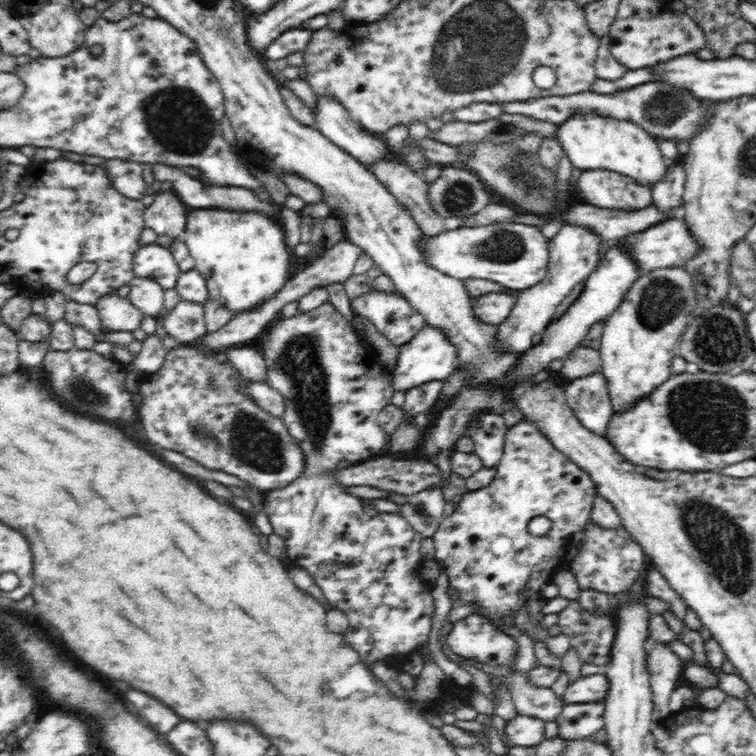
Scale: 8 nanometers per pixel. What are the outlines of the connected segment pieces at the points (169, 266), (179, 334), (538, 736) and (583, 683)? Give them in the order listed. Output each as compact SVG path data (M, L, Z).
M157 242L142 245L133 258L135 277L154 278L164 290L174 288L182 272L173 254Z
M180 299L165 316L164 330L182 345L194 343L207 333L204 318L205 310L202 303Z
M517 712L514 718L505 722L504 734L516 746L536 746L546 740L544 724L546 721L540 718Z
M604 674L580 675L574 682L568 683L563 700L566 704L602 702L607 690L608 679Z

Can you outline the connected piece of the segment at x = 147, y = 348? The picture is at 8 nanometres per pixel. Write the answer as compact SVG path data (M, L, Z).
M153 333L143 340L140 352L138 352L131 362L122 364L122 368L126 372L153 373L162 366L165 356L166 348L164 348L162 339L156 333Z

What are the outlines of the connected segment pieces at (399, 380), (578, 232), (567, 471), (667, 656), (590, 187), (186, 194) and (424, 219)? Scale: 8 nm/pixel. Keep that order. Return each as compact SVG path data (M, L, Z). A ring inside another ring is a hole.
M428 323L414 335L414 338L401 345L398 354L398 363L395 370L391 373L391 382L393 390L409 391L419 384L427 383L433 380L443 381L449 377L456 368L458 368L458 349L456 345L450 343L446 333L438 327Z
M564 223L558 233L550 238L549 263L546 277L518 294L509 317L503 323L495 325L497 346L504 352L521 352L534 345L538 337L551 323L556 308L572 290L585 280L598 266L602 237L586 227Z
M528 419L507 427L502 458L495 470L491 484L463 494L454 513L442 520L432 536L436 550L434 560L444 566L450 588L458 592L458 604L474 603L477 606L476 614L487 618L492 624L492 619L511 623L516 612L526 606L526 600L540 593L540 588L552 581L554 573L566 565L570 537L591 522L591 511L598 495L594 482L584 469L558 451ZM534 516L546 516L550 520L552 525L548 534L534 536L528 532L528 522Z
M650 642L647 651L646 669L650 673L650 688L653 694L653 718L656 723L671 712L669 700L672 691L682 682L685 660L680 659L668 643Z
M606 169L582 171L577 182L584 202L596 207L635 211L652 203L651 188Z
M160 163L151 164L155 180L170 182L172 191L185 203L188 208L217 208L232 209L232 211L258 211L270 217L276 216L276 210L268 201L261 201L253 194L253 191L244 187L216 186L210 183L202 183L201 179L190 177L182 167L168 166Z
M386 159L365 166L398 201L407 207L424 235L438 236L448 230L444 218L430 206L427 191L429 183L416 171L412 171L402 161Z

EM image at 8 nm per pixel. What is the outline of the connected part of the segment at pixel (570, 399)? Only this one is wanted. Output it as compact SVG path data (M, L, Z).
M601 371L571 380L565 389L565 399L580 423L607 438L606 429L613 408L608 383Z

